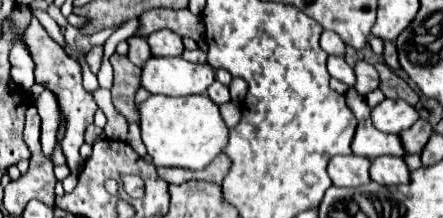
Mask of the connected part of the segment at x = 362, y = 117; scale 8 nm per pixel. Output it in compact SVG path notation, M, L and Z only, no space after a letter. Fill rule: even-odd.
M349 88L345 92L345 98L347 98L347 106L353 110L353 114L357 118L357 130L355 130L355 138L351 142L353 154L365 156L369 160L379 158L383 154L405 156L405 150L401 146L399 136L379 132L371 124L371 116L369 116L369 110L371 108L367 106L365 98L359 92L355 92L355 88Z

